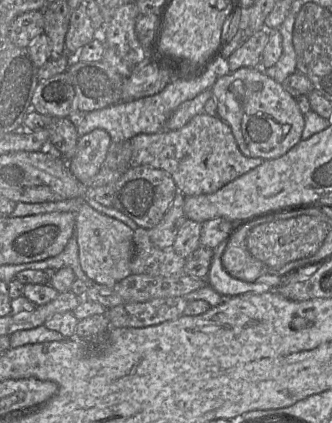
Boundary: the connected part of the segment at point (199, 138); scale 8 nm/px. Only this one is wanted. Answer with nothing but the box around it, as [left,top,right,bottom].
[130,113,264,197]

